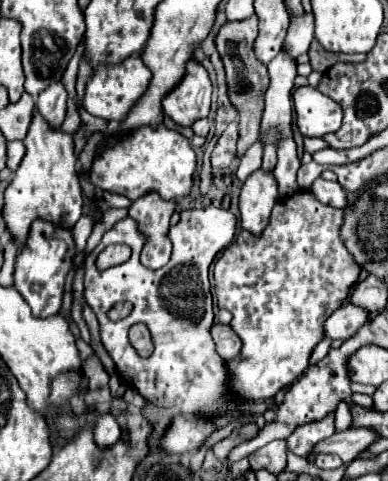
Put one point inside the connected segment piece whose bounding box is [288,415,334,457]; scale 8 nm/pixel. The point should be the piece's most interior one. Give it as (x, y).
(301, 442)

